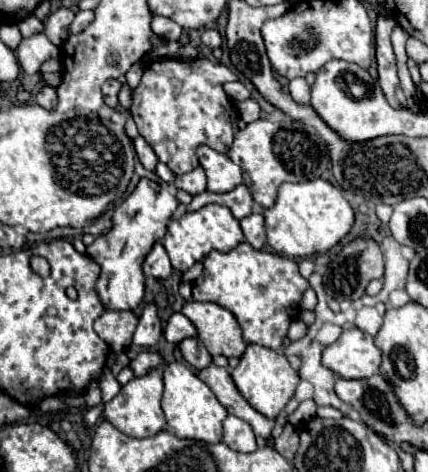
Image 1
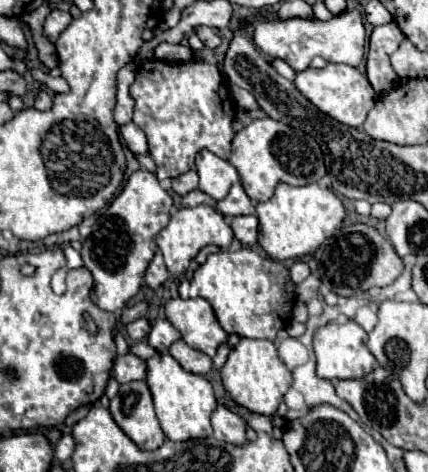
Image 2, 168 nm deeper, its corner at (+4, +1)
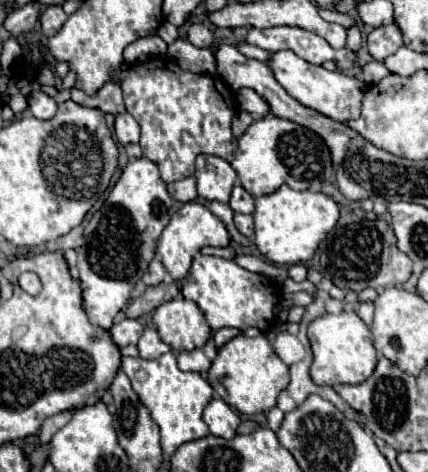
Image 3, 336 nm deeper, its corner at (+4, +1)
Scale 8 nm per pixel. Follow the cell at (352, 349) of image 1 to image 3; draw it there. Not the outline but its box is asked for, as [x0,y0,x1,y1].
[309,310,377,384]

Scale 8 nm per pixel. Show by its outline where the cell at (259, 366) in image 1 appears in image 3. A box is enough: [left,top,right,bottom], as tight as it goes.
[209,336,289,416]

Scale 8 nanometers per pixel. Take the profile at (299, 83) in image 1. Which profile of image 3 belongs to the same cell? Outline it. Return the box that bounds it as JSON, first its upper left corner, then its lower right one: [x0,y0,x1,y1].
[239,44,271,62]

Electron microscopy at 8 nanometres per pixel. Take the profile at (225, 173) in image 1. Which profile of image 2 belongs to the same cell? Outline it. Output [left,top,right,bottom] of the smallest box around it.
[195,150,239,200]

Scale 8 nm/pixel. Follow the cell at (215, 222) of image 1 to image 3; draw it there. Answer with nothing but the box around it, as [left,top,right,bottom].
[157,202,229,280]

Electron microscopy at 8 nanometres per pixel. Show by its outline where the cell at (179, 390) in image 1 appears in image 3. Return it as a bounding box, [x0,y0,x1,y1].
[121,352,213,456]

